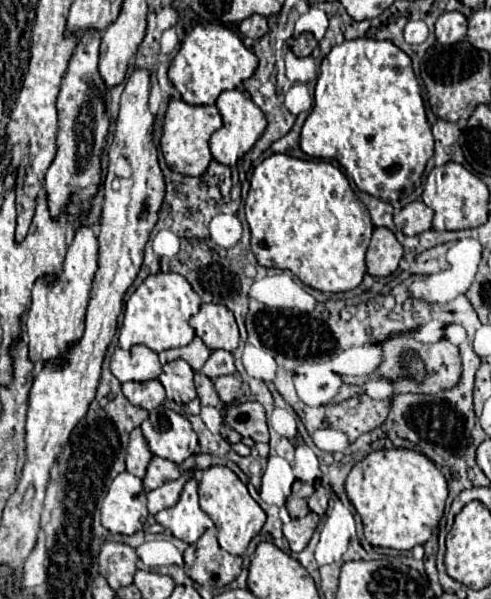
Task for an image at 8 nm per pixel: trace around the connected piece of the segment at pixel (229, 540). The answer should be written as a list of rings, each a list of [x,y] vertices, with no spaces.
[[[216,465],[202,473],[198,479],[198,493],[200,493],[200,507],[210,515],[218,529],[218,543],[224,551],[232,555],[242,555],[250,543],[250,539],[260,533],[262,525],[266,523],[266,513],[262,507],[250,497],[246,485],[238,479],[234,471],[228,467]]]

